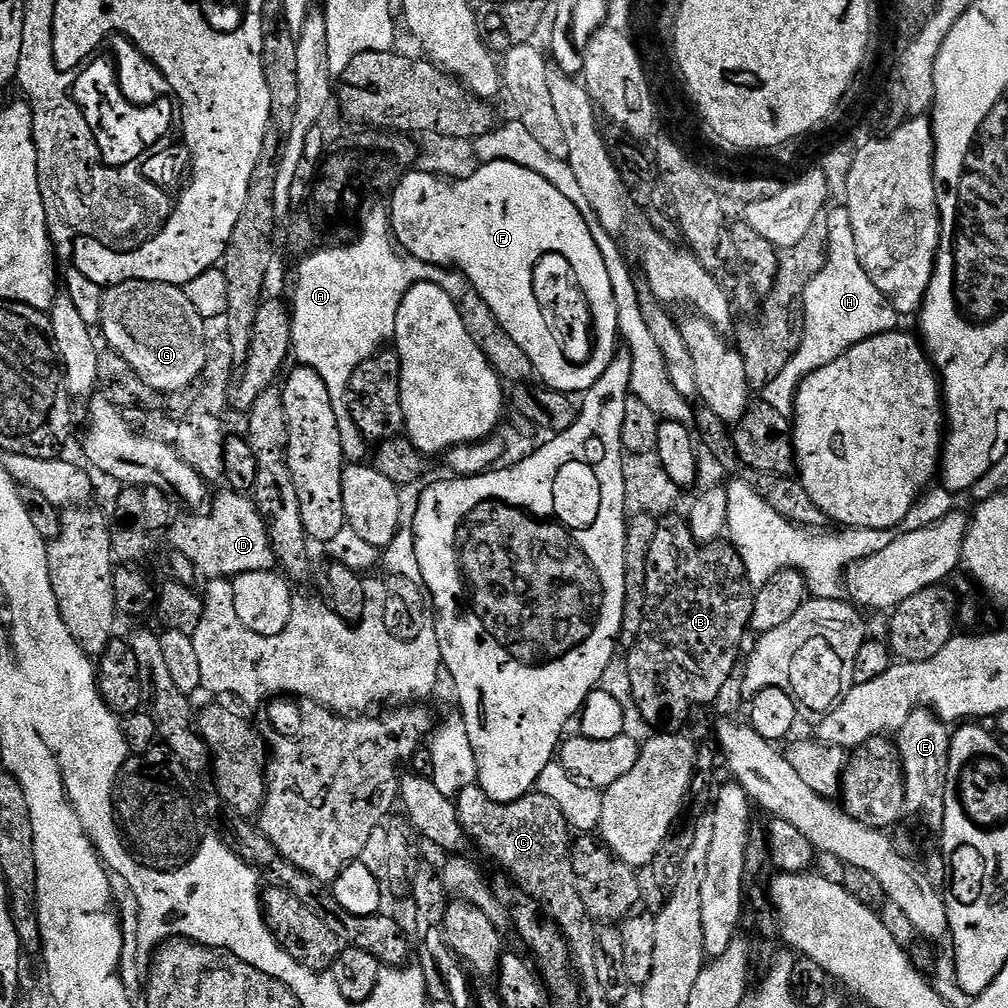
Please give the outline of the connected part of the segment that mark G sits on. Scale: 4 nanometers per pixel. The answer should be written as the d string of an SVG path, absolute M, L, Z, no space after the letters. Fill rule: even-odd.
M127 280L113 284L99 301L100 328L111 351L117 352L154 390L165 394L180 392L199 381L206 366L206 343L203 337L204 319L194 310L194 302L186 298L184 288L175 284Z

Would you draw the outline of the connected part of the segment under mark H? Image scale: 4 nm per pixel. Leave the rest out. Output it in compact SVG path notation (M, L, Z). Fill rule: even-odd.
M840 206L840 208L834 209L832 213L830 212L827 213L829 216L828 228L826 227L824 268L813 278L810 286L806 286L804 291L804 337L794 354L794 358L790 358L786 370L782 374L778 374L778 378L774 378L774 382L770 382L762 389L763 403L769 404L771 408L779 412L785 411L786 406L784 404L795 405L796 391L807 376L814 374L814 370L834 362L839 356L846 354L846 350L858 346L858 342L866 342L878 334L895 332L898 328L898 324L896 324L898 313L895 304L889 297L882 295L878 286L874 286L874 282L868 277L862 262L858 258L858 246L854 246L854 226L850 226L850 214L847 207Z

